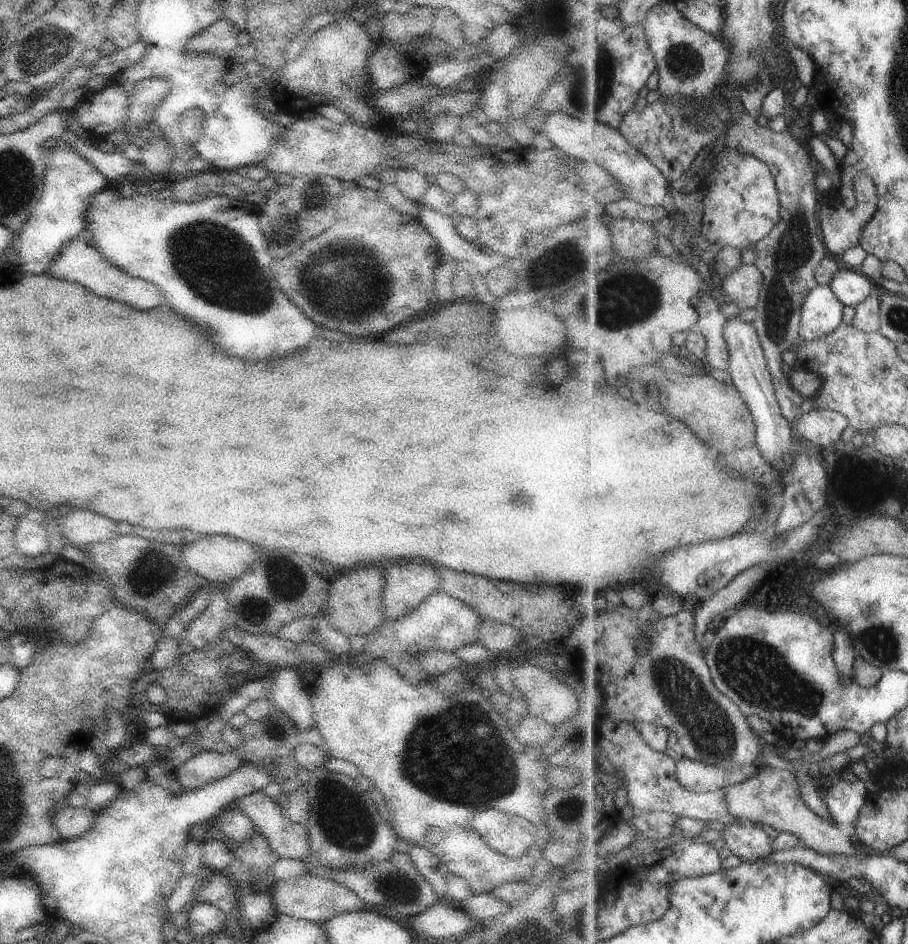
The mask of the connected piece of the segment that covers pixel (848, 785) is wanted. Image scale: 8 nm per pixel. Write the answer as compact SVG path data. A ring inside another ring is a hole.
M855 779L853 782L841 780L828 790L823 800L823 808L832 814L835 824L855 826L866 799L871 795L865 780Z

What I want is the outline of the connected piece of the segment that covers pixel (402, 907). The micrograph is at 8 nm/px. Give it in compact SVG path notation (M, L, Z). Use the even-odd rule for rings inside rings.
M395 850L389 858L371 863L361 870L329 868L332 870L330 878L344 887L349 887L367 907L375 909L383 903L387 908L393 908L394 911L410 917L437 902L432 886L415 870L407 853Z

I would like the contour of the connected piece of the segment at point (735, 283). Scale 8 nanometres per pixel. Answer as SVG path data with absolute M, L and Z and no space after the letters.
M756 264L743 265L723 279L721 288L731 298L731 308L756 308L764 288L764 276Z

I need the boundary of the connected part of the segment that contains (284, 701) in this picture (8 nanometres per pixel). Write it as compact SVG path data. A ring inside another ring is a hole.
M292 667L277 668L271 675L273 684L271 684L268 698L275 703L279 711L285 713L291 719L299 734L303 734L304 731L314 728L314 720L308 694L303 690L297 670Z

